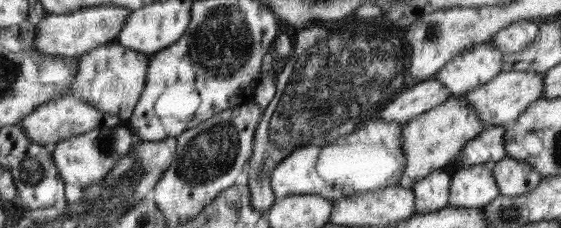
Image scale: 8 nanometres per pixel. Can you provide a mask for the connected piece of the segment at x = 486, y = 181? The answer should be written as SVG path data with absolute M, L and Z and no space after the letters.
M477 164L451 173L449 206L483 209L491 204L500 195L491 170L492 165Z

